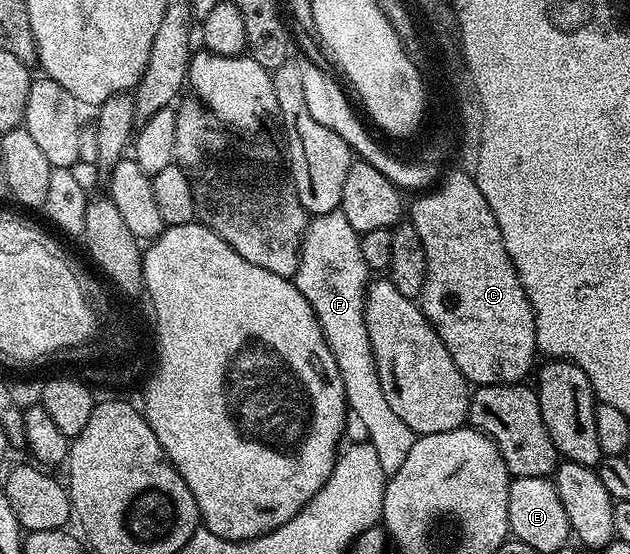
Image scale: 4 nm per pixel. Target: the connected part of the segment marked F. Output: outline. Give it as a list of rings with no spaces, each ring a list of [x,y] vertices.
[[[339,211],[316,214],[306,224],[305,235],[301,238],[301,258],[295,283],[303,299],[311,303],[311,311],[315,311],[315,319],[319,319],[323,339],[327,339],[327,347],[331,347],[335,356],[343,379],[346,406],[362,418],[368,441],[378,452],[385,475],[390,477],[402,467],[417,435],[387,403],[379,381],[365,322],[365,290],[370,280],[371,270],[363,259],[361,238],[355,227],[351,227]]]

